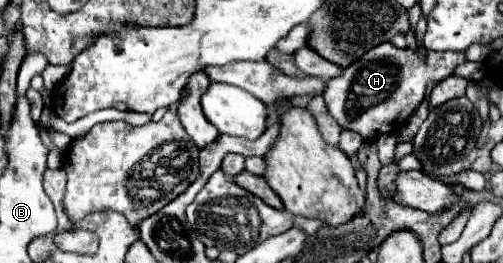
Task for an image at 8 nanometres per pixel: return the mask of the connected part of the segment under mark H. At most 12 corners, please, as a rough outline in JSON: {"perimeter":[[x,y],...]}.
{"perimeter":[[384,42],[328,82],[326,108],[364,140],[400,130],[464,52]]}

